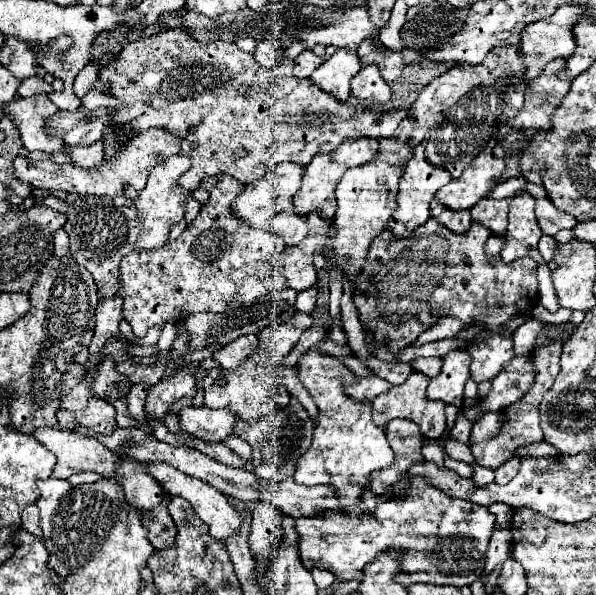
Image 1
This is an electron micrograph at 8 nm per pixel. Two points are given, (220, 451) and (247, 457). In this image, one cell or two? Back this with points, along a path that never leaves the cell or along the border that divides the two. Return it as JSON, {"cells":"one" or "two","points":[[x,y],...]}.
{"cells":"two","points":[[223,441],[233,452],[235,452],[235,454],[237,454],[239,458],[241,458],[242,463],[244,463],[244,467]]}

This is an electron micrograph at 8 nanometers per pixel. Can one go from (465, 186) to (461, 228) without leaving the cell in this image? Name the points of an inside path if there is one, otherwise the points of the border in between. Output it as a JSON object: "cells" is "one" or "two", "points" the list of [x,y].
{"cells":"two","points":[[434,199],[437,199],[443,206],[446,206],[446,209],[451,209],[454,211],[471,211]]}

